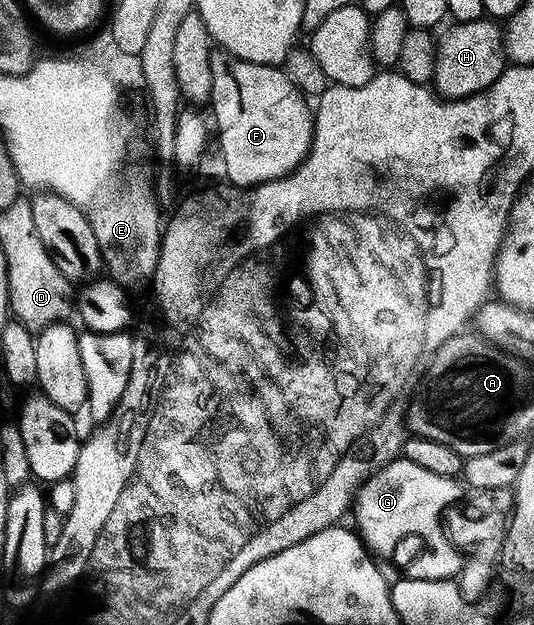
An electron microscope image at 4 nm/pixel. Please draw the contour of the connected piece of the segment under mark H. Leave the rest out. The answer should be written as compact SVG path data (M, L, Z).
M488 17L470 22L450 25L445 39L440 39L437 47L437 63L432 85L443 98L466 98L486 90L507 69L503 30L496 21Z

